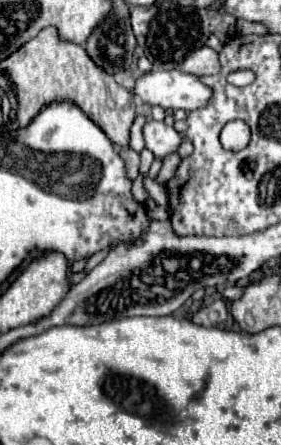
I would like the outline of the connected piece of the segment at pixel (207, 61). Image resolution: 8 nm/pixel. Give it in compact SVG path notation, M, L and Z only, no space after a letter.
M200 47L198 51L194 51L194 55L190 55L184 65L182 65L184 73L192 73L192 75L216 75L220 73L220 61L218 61L218 53L210 47Z

